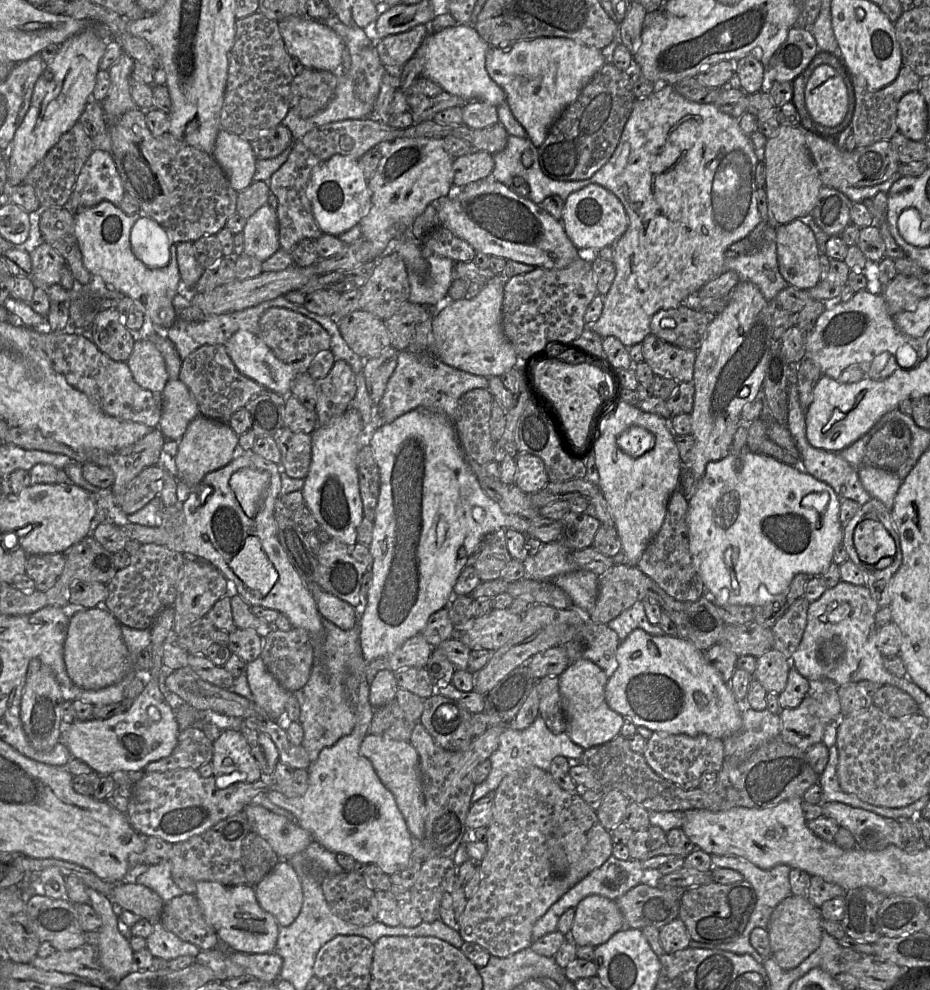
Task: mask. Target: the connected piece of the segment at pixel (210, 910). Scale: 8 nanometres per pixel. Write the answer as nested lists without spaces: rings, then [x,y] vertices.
[[[216,882],[196,883],[198,899],[206,921],[215,929],[220,943],[230,951],[249,954],[274,953],[280,926],[273,915],[259,905],[251,885],[224,886]]]

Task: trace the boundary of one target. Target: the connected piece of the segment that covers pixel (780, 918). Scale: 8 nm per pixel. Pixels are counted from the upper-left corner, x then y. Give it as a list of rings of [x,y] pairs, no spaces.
[[[792,894],[776,906],[766,929],[772,958],[782,969],[796,968],[818,948],[822,935],[821,919],[818,908],[807,897]]]

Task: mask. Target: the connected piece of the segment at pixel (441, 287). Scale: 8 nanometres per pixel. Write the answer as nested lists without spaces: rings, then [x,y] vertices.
[[[427,254],[426,275],[407,269],[410,293],[408,301],[433,307],[443,298],[455,279],[455,262],[450,259]]]

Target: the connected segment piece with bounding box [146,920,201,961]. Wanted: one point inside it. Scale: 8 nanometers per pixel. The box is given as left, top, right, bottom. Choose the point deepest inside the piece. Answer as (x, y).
(161, 943)

